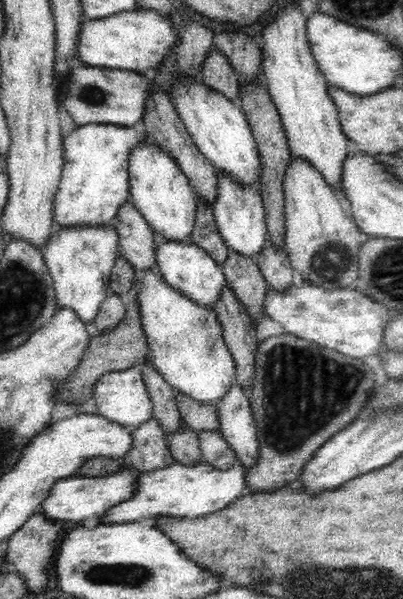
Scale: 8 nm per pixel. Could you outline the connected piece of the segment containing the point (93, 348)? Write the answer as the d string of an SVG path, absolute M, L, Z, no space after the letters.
M132 300L126 307L122 322L91 337L77 366L61 381L56 381L51 386L53 400L56 402L63 400L66 404L80 406L93 396L93 387L101 376L109 371L122 371L139 366L142 362L149 360L149 355L144 329L141 328L140 309L137 308L137 300Z

